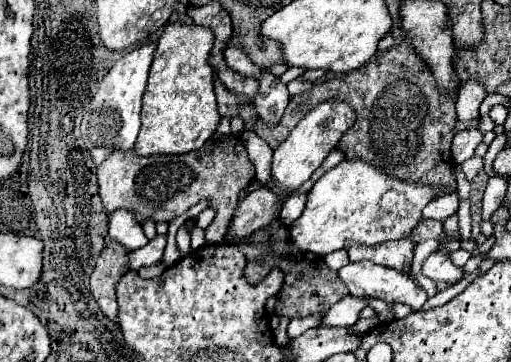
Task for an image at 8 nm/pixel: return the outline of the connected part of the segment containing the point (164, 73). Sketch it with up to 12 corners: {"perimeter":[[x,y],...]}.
{"perimeter":[[169,23],[139,155],[201,149],[219,125],[207,27]]}

